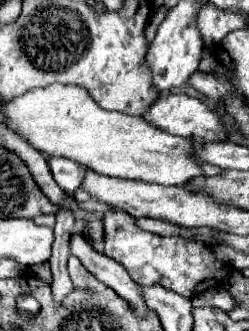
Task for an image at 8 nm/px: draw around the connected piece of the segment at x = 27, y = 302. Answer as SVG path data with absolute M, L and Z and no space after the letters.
M20 296L18 300L16 300L16 304L18 304L18 308L22 308L22 310L28 310L28 312L32 312L32 314L38 314L40 312L40 302L36 300L36 298L32 298L32 296Z

